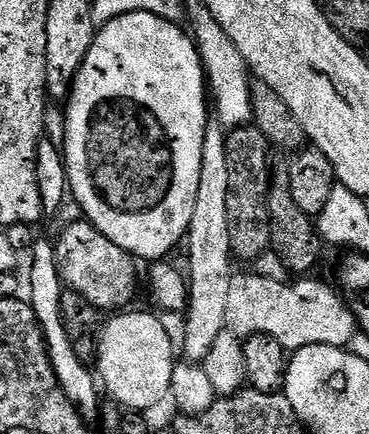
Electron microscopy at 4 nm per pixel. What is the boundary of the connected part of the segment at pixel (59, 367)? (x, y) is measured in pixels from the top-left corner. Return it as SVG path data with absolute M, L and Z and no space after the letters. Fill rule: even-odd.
M45 238L38 239L31 249L32 256L33 265L29 268L27 299L33 305L41 333L45 335L45 351L49 353L53 373L57 376L57 381L61 389L64 390L65 397L72 402L82 417L90 418L89 416L93 416L97 412L97 388L99 392L99 384L91 371L90 365L81 360L79 354L75 354L73 341L69 339L65 323L61 317L63 282L59 278L59 270L55 266L57 253L54 245L50 241L48 244ZM89 368L91 373L89 373Z

